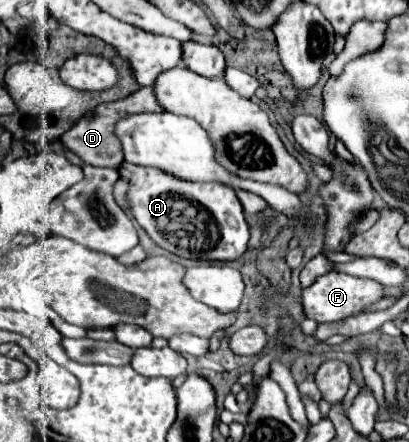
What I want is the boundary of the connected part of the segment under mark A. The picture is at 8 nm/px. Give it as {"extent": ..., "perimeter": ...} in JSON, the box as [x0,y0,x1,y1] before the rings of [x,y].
{"extent":[119,162,249,260],"perimeter":[[[127,162],[119,166],[119,178],[129,184],[127,202],[133,218],[157,246],[171,254],[191,260],[235,260],[247,250],[249,226],[233,188],[219,182],[179,180],[157,168]]]}

